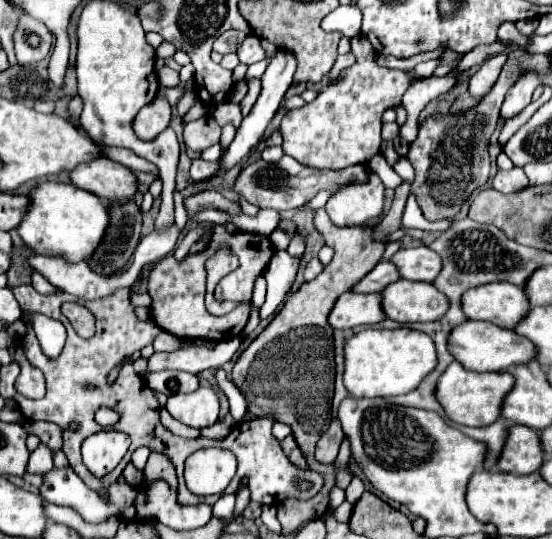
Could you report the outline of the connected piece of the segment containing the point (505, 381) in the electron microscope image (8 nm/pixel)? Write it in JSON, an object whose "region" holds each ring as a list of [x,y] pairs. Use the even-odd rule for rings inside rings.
{"region":[[[453,361],[437,379],[435,383],[435,399],[443,407],[445,415],[457,423],[457,425],[469,425],[469,427],[485,427],[497,421],[503,397],[511,391],[513,377],[511,375],[481,375],[473,371],[465,371],[457,361]]]}

